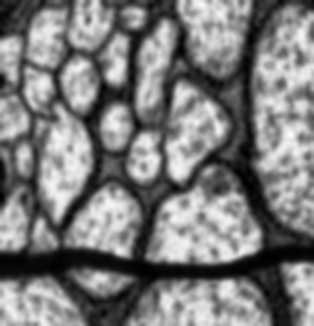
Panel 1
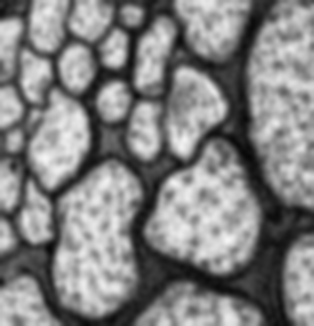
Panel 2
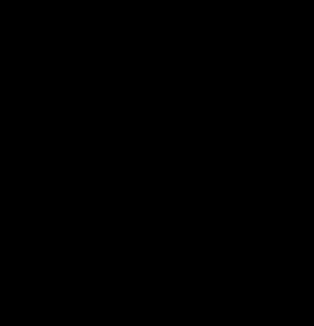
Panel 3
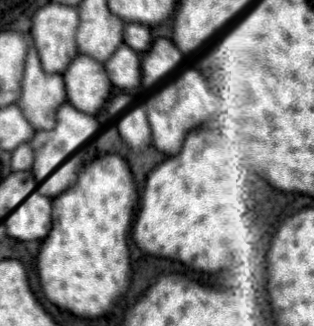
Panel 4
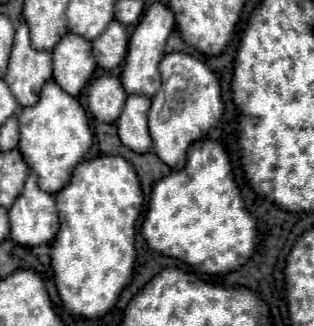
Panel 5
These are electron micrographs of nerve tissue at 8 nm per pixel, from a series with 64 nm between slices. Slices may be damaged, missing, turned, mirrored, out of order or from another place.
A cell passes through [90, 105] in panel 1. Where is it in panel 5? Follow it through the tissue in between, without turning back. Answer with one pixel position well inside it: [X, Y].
[74, 60]

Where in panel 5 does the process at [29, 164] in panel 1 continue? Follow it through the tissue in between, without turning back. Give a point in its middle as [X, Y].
[9, 135]

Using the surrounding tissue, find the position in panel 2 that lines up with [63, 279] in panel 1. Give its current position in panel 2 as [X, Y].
[61, 311]

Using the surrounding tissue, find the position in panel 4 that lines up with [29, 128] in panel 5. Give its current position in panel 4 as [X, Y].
[42, 151]

